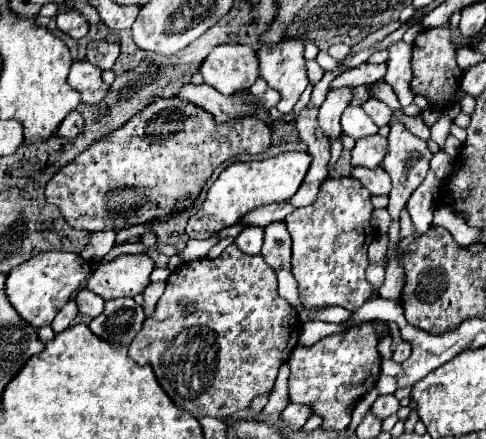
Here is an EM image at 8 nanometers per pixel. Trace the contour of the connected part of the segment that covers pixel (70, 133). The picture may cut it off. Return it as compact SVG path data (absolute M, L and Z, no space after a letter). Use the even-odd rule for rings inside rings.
M70 112L70 114L62 120L62 124L60 124L60 128L58 128L58 136L68 138L68 140L74 140L74 138L82 132L82 126L84 126L84 118L82 118L78 112Z

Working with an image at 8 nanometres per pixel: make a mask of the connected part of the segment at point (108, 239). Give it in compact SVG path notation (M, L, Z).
M104 230L104 232L90 234L90 244L82 250L82 256L88 262L102 260L114 248L114 236L116 236L114 230Z

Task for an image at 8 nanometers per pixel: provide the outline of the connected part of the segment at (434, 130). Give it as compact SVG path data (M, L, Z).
M442 116L436 124L434 124L431 128L431 140L436 142L442 150L444 148L444 142L446 140L446 136L450 134L450 126L451 126L452 120L449 118Z

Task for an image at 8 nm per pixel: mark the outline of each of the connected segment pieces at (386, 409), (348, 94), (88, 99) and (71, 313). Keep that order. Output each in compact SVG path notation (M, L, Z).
M388 394L388 396L378 396L378 398L376 398L376 402L372 404L372 410L370 410L370 412L372 412L376 418L384 420L384 418L388 418L388 416L396 414L396 412L398 412L398 408L400 408L398 400L396 400L392 394Z
M336 88L330 90L324 104L318 110L318 128L322 128L324 136L334 142L342 136L340 130L340 116L344 108L352 102L352 88Z
M78 60L72 64L70 76L68 76L68 84L80 92L82 102L86 104L98 104L102 100L102 96L106 96L108 86L102 82L98 68L94 68L94 64L86 62L86 60Z
M68 300L68 302L58 310L58 314L56 314L54 322L52 322L52 330L54 330L54 332L66 330L66 328L72 324L72 320L74 320L76 316L78 316L76 302L74 302L74 300Z

